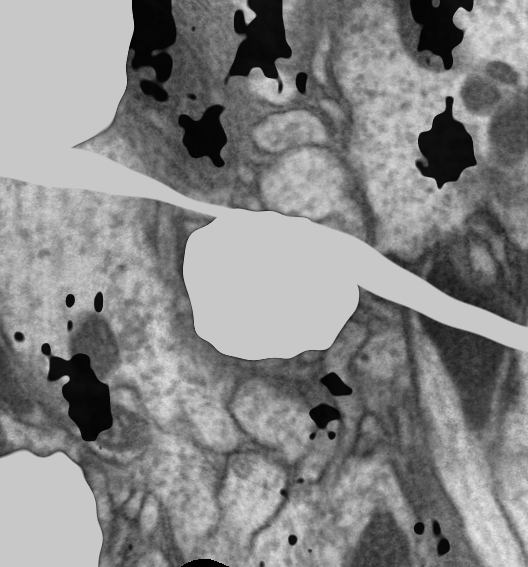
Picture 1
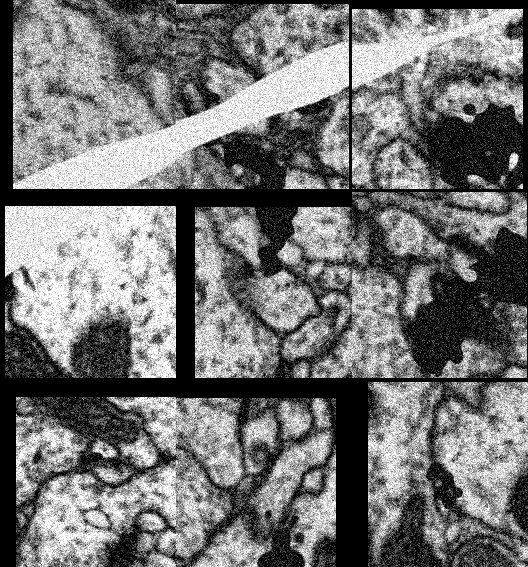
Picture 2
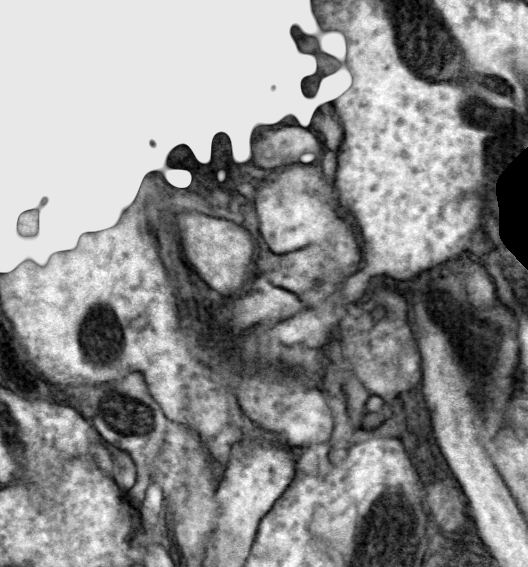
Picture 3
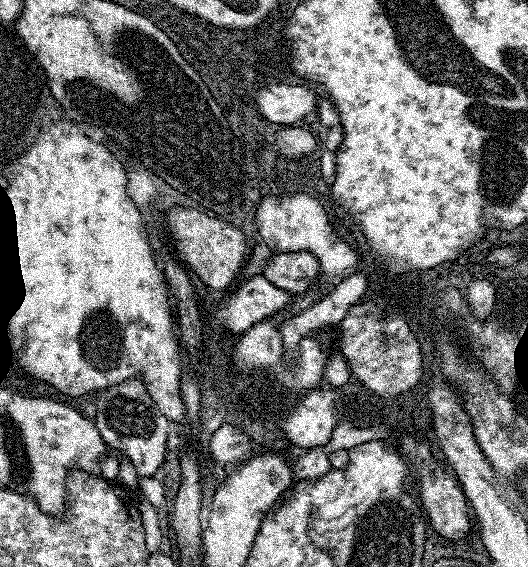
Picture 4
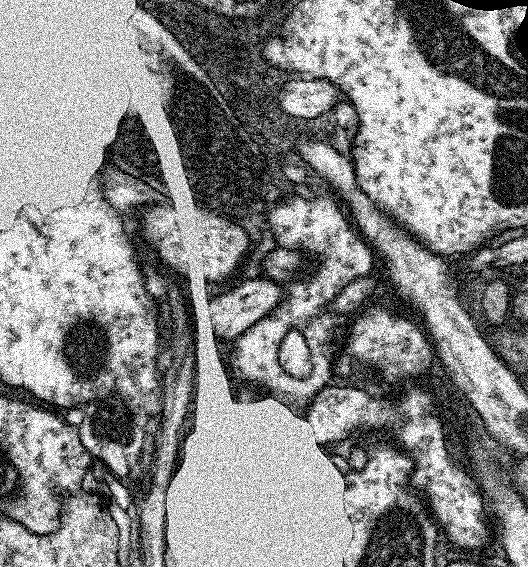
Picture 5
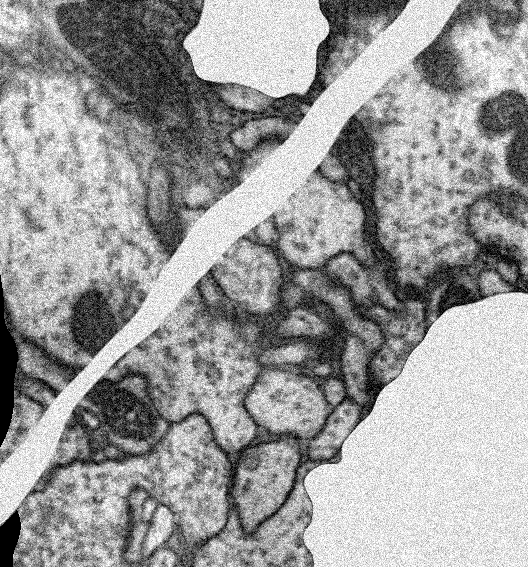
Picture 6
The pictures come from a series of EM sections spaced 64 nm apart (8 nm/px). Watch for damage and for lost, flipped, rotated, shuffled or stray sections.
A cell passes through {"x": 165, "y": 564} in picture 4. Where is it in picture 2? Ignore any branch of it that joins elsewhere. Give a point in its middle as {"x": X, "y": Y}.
{"x": 160, "y": 566}

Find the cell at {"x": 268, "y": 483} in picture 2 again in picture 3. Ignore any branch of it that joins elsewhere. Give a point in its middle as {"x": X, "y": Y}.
{"x": 259, "y": 476}

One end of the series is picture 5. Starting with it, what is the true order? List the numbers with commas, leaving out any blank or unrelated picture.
5, 4, 3, 1, 6, 2

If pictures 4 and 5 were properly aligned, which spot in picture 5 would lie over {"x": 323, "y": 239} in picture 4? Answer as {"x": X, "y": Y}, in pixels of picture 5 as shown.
{"x": 343, "y": 233}

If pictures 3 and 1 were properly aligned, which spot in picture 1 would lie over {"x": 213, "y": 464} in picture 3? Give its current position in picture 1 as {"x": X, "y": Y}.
{"x": 211, "y": 471}

